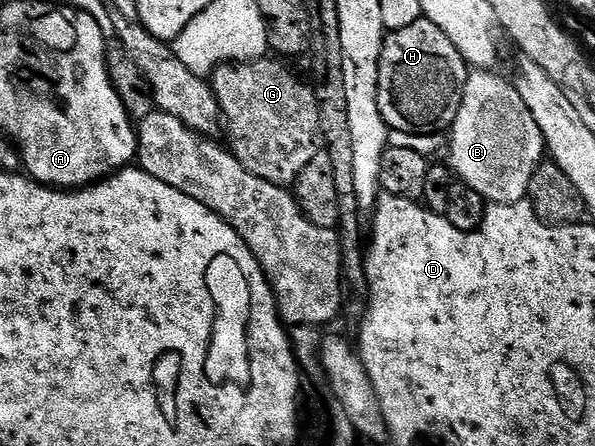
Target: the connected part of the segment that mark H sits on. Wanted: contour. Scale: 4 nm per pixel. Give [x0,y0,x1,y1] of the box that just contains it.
[378,17,468,135]

